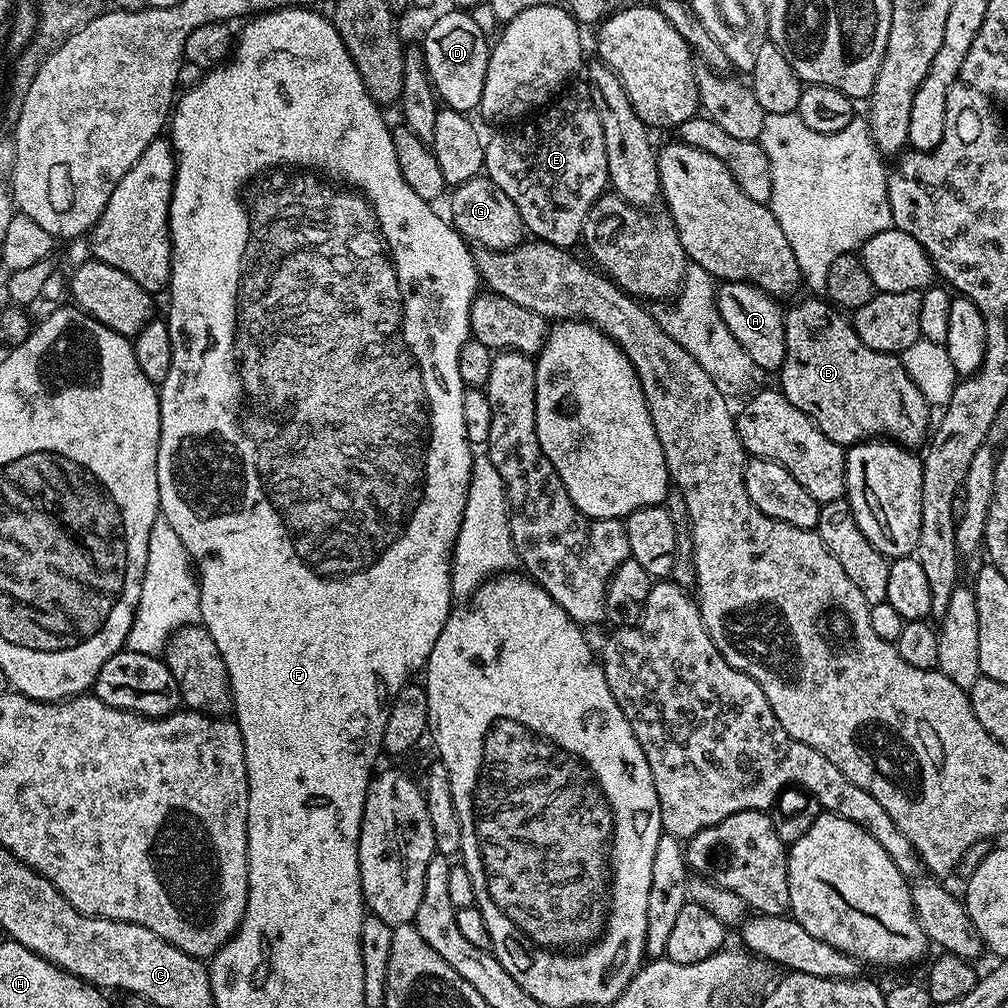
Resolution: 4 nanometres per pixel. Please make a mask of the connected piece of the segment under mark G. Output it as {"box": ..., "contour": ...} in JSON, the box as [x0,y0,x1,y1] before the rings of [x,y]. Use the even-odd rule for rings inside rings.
{"box":[448,174,526,252],"contour":[[[481,174],[457,184],[451,192],[452,201],[448,204],[452,211],[450,223],[468,242],[482,248],[506,252],[525,239],[526,229],[518,214],[518,206],[514,206],[508,195],[503,190],[498,190],[498,186],[487,175]]]}

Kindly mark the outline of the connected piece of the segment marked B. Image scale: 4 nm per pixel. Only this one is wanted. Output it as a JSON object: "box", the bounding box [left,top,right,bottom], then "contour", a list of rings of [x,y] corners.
{"box":[778,298,930,450],"contour":[[[824,298],[807,299],[798,301],[792,309],[789,307],[784,313],[786,358],[782,362],[782,366],[778,369],[778,377],[780,376],[780,384],[778,384],[779,391],[784,393],[784,397],[791,404],[798,406],[798,410],[802,410],[807,414],[816,423],[818,430],[822,430],[822,434],[826,434],[826,438],[830,438],[836,444],[851,446],[873,438],[887,438],[909,450],[919,449],[930,436],[930,424],[928,428],[928,411],[930,411],[930,405],[927,398],[922,394],[922,390],[918,390],[918,386],[914,386],[914,382],[906,374],[899,355],[870,350],[870,346],[866,346],[866,342],[862,342],[862,338],[858,338],[858,334],[852,328],[849,317],[841,309],[833,306]]]}

